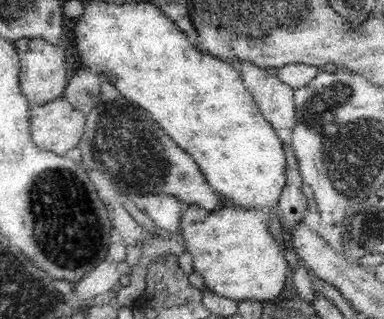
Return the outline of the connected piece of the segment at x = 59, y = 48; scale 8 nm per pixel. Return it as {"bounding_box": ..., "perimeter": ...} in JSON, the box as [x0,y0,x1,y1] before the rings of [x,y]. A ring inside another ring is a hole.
{"bounding_box":[20,37,69,108],"perimeter":[[[42,37],[30,40],[28,50],[21,52],[20,87],[32,108],[64,94],[68,84],[68,56],[69,52],[61,39],[54,43]]]}

